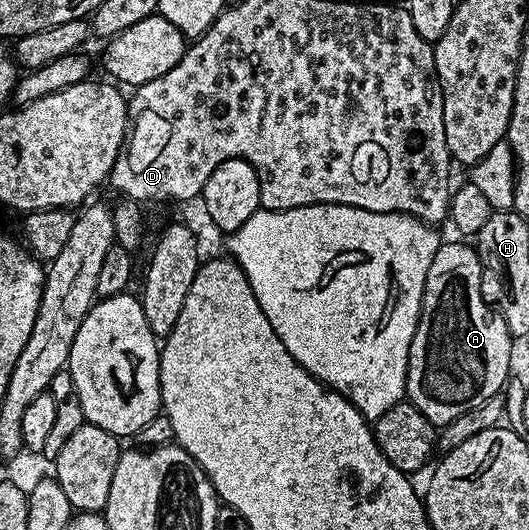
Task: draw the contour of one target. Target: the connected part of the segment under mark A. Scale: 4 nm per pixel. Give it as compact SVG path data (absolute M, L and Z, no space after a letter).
M457 240L450 241L447 245L446 242L439 244L436 255L432 259L432 267L428 267L428 279L424 283L424 295L422 296L422 310L420 311L420 319L416 327L416 335L410 344L410 358L408 359L408 371L406 372L406 397L410 404L415 405L436 427L446 425L452 419L464 415L464 411L472 411L476 407L480 407L480 403L499 396L503 392L501 390L502 384L505 383L506 376L510 373L510 344L512 344L512 338L501 312L494 310L493 313L486 306L485 299L482 298L482 276L484 276L484 270L482 261L478 258L477 248L465 240Z

